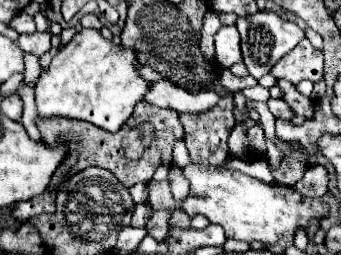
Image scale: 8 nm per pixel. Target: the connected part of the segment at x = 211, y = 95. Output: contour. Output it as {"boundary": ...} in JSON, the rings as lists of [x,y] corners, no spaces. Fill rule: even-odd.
{"boundary":[[[156,80],[148,86],[148,92],[144,100],[148,104],[154,104],[158,108],[170,108],[176,112],[204,112],[216,106],[218,92],[204,90],[198,94],[190,94],[184,88],[168,82],[168,80]]]}

